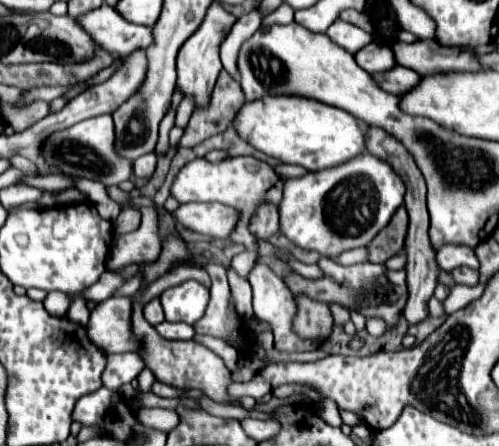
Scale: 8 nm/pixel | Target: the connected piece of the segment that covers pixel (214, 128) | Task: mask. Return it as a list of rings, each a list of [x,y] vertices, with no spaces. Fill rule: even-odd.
[[[221,70],[209,108],[193,112],[179,146],[195,146],[213,134],[221,134],[225,128],[229,128],[235,112],[243,106],[243,102],[245,96],[239,82]]]

